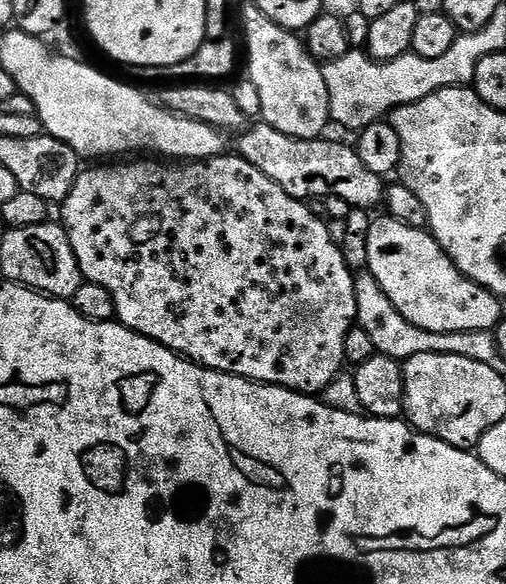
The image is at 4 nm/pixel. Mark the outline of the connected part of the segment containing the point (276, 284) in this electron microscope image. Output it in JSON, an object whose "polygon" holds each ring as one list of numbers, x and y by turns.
{"polygon":[[237,155,209,157,206,161,185,163,171,163,166,159,130,159,125,163,95,165,98,165,95,169,83,168,79,172,72,191,68,191,60,203,60,224,68,235,83,278,104,287,104,291,112,295,112,303,116,303,118,312,117,320,121,324,206,369,242,377,259,385,279,385,295,393,321,394,322,389,328,387,328,383,332,383,338,373,343,372,346,359,344,339,348,331,355,328,358,320,355,274,344,263,342,246,332,243,329,224,321,216,318,218,309,209,311,206,307,202,288,195,284,187,272,183,264,171,252,167,252,163]]}

